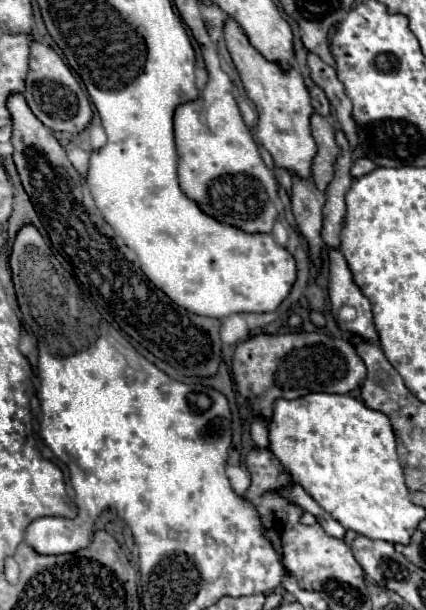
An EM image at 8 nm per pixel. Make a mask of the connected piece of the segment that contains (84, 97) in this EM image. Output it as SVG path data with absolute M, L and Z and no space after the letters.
M32 41L32 45L30 45L24 97L26 97L26 103L32 109L32 113L52 131L80 133L92 121L92 107L88 101L88 93L76 81L76 77L66 67L62 57L52 47L38 43L38 41Z

